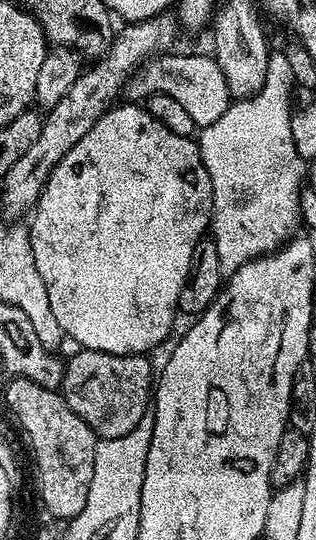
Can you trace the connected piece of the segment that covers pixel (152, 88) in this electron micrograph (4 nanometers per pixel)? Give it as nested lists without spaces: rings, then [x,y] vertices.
[[[163,53],[139,65],[124,89],[125,97],[132,102],[142,102],[156,93],[168,94],[191,115],[195,127],[203,128],[216,122],[232,102],[224,72],[213,55]]]

